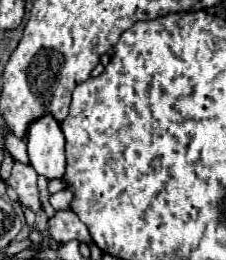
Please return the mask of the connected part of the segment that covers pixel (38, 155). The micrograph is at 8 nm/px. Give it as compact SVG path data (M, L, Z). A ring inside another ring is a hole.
M45 114L29 124L27 154L37 174L53 180L65 172L65 136L59 122Z

